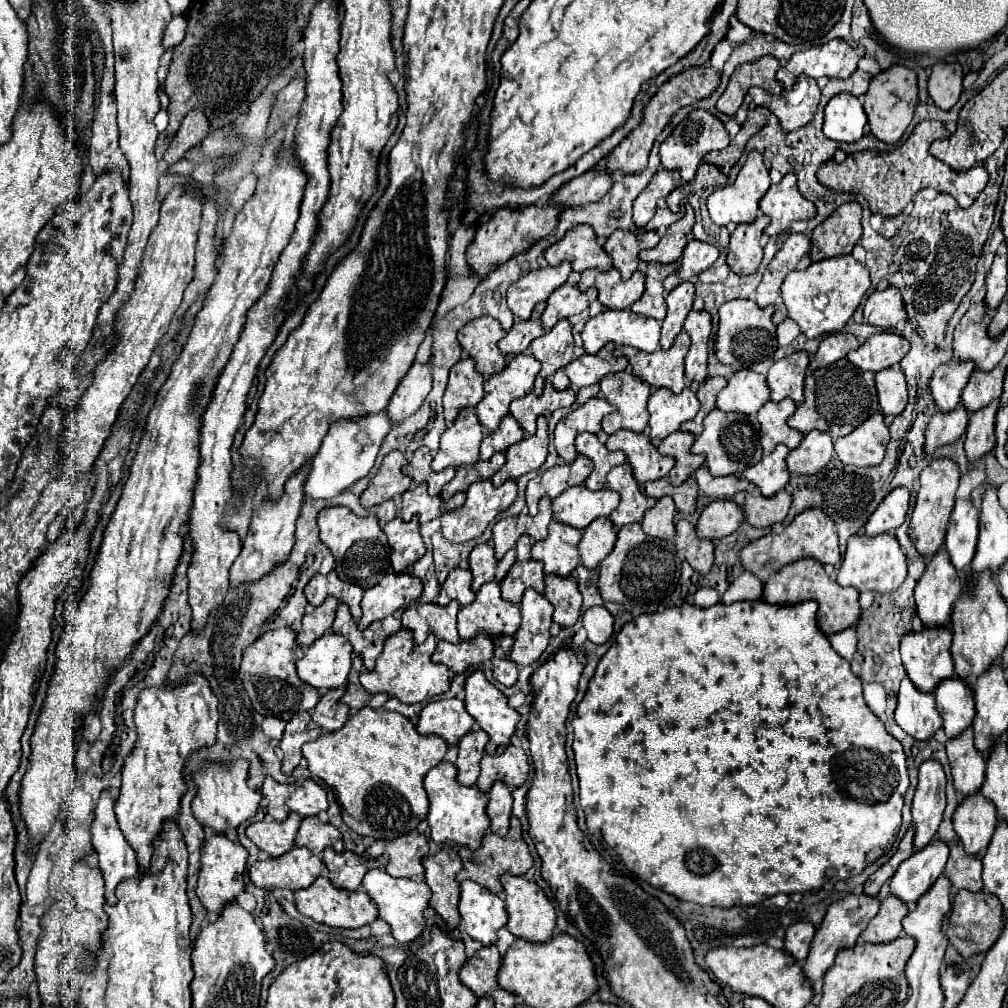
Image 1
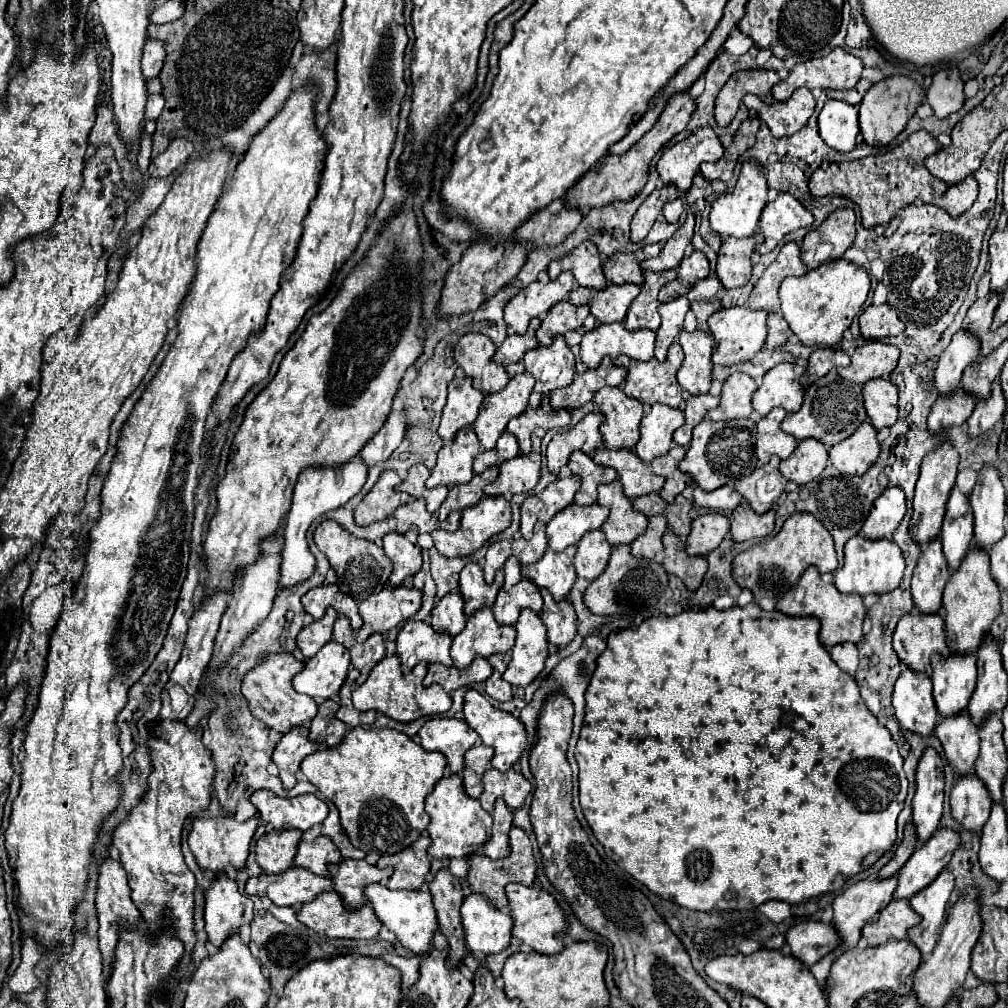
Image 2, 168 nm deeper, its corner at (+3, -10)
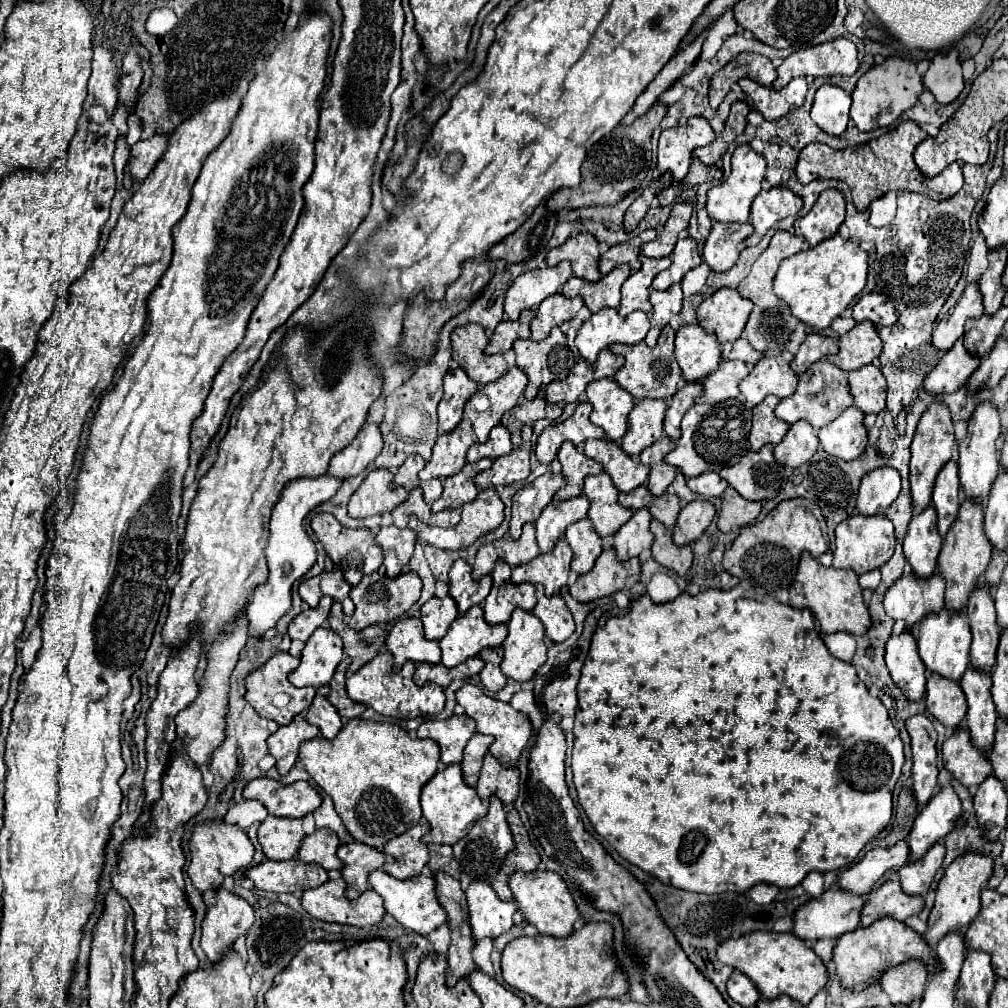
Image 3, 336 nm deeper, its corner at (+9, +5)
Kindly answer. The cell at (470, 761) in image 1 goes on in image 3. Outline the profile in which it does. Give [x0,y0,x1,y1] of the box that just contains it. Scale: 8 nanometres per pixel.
[463,734,493,788]

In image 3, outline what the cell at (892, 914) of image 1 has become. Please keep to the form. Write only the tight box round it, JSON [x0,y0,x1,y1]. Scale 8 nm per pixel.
[861,878,923,926]

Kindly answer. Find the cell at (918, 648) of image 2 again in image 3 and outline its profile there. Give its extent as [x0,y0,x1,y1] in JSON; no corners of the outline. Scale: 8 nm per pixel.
[885,572,945,628]

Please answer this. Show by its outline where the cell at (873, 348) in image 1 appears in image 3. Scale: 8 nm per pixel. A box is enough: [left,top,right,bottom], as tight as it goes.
[827,322,883,372]

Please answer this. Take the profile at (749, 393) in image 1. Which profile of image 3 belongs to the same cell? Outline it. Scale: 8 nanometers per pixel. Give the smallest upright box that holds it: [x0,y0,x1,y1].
[697,360,749,404]

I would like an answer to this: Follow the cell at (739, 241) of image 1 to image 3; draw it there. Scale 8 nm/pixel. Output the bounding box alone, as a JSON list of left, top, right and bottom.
[703,222,753,272]

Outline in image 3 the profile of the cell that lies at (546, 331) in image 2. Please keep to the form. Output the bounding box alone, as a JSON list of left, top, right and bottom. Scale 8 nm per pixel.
[531,294,583,342]

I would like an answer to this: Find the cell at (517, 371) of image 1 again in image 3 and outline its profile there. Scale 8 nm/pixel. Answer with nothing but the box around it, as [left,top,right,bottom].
[465,368,525,442]

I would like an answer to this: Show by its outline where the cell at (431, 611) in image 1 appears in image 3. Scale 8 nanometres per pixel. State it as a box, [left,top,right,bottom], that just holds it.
[385,618,441,666]

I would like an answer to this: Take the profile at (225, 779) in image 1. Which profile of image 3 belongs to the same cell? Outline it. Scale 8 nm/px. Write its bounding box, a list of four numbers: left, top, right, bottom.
[187,820,253,894]

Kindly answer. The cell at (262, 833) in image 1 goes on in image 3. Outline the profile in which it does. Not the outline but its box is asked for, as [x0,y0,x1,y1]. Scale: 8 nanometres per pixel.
[259,816,305,860]

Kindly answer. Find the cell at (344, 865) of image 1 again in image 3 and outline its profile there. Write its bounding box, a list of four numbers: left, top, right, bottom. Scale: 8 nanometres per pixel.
[337,842,387,900]

